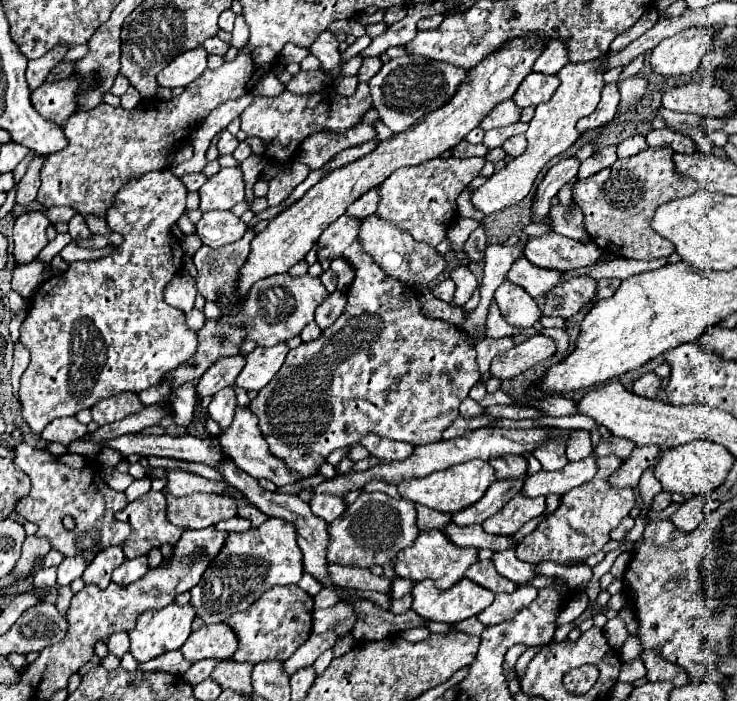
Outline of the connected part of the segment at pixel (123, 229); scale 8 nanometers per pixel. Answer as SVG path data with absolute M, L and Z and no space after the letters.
M160 169L160 171L150 171L144 173L140 177L132 177L124 187L120 187L120 191L114 195L114 203L108 207L104 219L108 227L118 227L118 233L124 235L124 241L106 257L98 259L98 261L74 261L70 263L70 269L60 275L60 277L52 277L48 281L44 281L40 285L40 289L34 293L32 297L32 307L30 313L26 317L26 321L22 323L22 333L20 333L20 341L28 347L30 351L30 363L24 371L24 375L20 377L20 389L18 389L18 401L20 401L20 411L24 421L30 425L30 429L34 433L42 433L42 429L52 423L58 417L74 417L78 411L82 409L92 409L98 401L108 399L112 395L124 393L124 391L132 391L132 393L140 393L152 385L158 385L164 377L164 373L168 373L170 369L178 367L180 363L188 361L194 351L196 351L196 333L192 329L188 329L186 321L184 321L184 313L176 307L170 307L164 301L164 289L166 285L172 281L174 275L178 275L182 271L182 261L184 261L184 253L180 247L180 241L172 235L172 225L180 219L180 215L186 211L186 187L180 183L180 179L170 171L170 169Z

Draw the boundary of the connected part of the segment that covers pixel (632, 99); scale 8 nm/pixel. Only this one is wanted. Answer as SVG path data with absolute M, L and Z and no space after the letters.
M630 77L626 81L620 83L620 95L622 95L622 103L620 103L620 109L626 107L626 105L632 105L636 103L636 99L640 99L640 95L644 95L644 91L648 89L648 81L644 77Z

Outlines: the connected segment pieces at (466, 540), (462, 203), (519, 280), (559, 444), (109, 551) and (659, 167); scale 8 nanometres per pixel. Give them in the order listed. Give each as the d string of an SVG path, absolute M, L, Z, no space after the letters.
M450 523L442 533L458 547L474 547L474 549L492 549L502 551L504 547L516 547L512 537L500 537L500 535L488 535L482 525L470 525L470 527L458 527L456 523Z
M462 191L462 195L458 197L458 215L462 215L462 217L472 217L472 219L482 221L484 217L482 217L482 215L476 215L476 211L472 211L470 195L472 195L472 191Z
M520 257L512 263L510 271L506 273L506 281L524 287L530 297L542 297L550 291L556 283L560 283L560 271L548 271L532 265L526 257Z
M560 437L544 441L540 447L536 447L536 451L532 451L532 455L540 461L544 471L558 471L568 463L564 455L564 441Z
M106 547L104 551L100 551L92 563L86 567L82 581L86 585L98 585L100 589L106 589L110 585L110 575L112 571L124 561L124 553L120 551L120 547Z
M650 147L634 157L618 159L612 167L606 167L584 181L576 181L572 191L574 201L584 211L584 229L604 253L650 261L658 257L670 257L674 253L674 245L668 239L656 235L650 227L654 211L666 201L696 193L698 185L692 177L676 173L668 147Z

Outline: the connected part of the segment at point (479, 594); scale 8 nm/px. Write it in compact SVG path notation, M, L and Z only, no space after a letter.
M430 579L418 581L412 587L412 611L428 621L456 623L478 615L494 601L494 593L460 579L454 587L440 591Z

